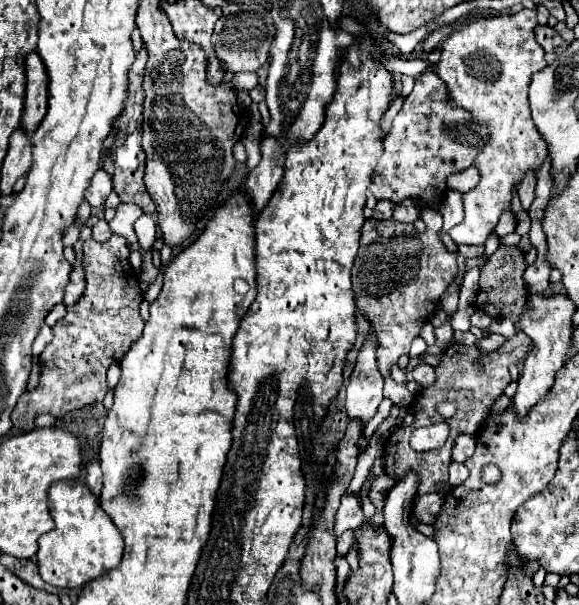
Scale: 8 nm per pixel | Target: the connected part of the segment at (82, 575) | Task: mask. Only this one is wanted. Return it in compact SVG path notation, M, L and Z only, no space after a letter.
M83 480L55 482L49 488L49 512L55 528L39 538L39 574L59 588L81 588L89 580L115 568L123 556L123 536L101 510L99 500Z

